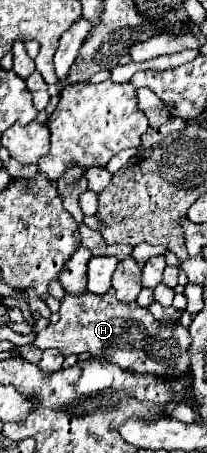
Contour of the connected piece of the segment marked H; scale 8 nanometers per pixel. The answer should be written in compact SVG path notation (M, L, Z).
M113 288L101 296L91 294L89 290L83 294L65 294L59 316L61 318L57 324L49 324L37 334L33 346L41 350L55 348L63 356L89 352L93 358L105 358L107 362L117 364L121 370L133 374L153 374L157 378L163 376L163 380L175 380L191 374L189 330L179 322L155 320L153 314L147 308L141 308L137 302L119 302Z

